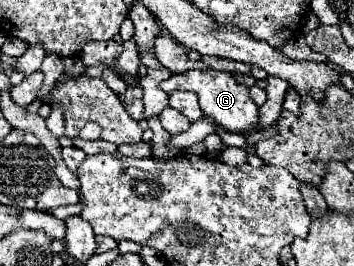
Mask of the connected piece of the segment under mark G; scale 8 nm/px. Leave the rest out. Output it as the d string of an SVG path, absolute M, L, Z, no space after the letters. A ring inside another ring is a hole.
M216 69L186 71L186 73L172 75L170 79L166 79L166 83L162 83L162 89L166 93L170 93L174 89L196 93L204 115L212 117L226 131L242 131L242 129L250 131L250 129L254 129L258 125L258 105L250 99L248 87L240 85L236 81L234 73L224 73L224 71L216 71Z

